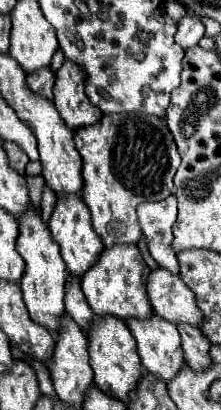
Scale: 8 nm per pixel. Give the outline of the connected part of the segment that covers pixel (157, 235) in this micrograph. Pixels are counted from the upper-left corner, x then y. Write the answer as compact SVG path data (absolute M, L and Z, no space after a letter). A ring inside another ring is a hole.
M174 195L164 201L142 203L138 207L138 223L144 231L150 255L158 261L160 267L180 277L179 263L172 253L172 225L176 223L176 217L178 209Z

